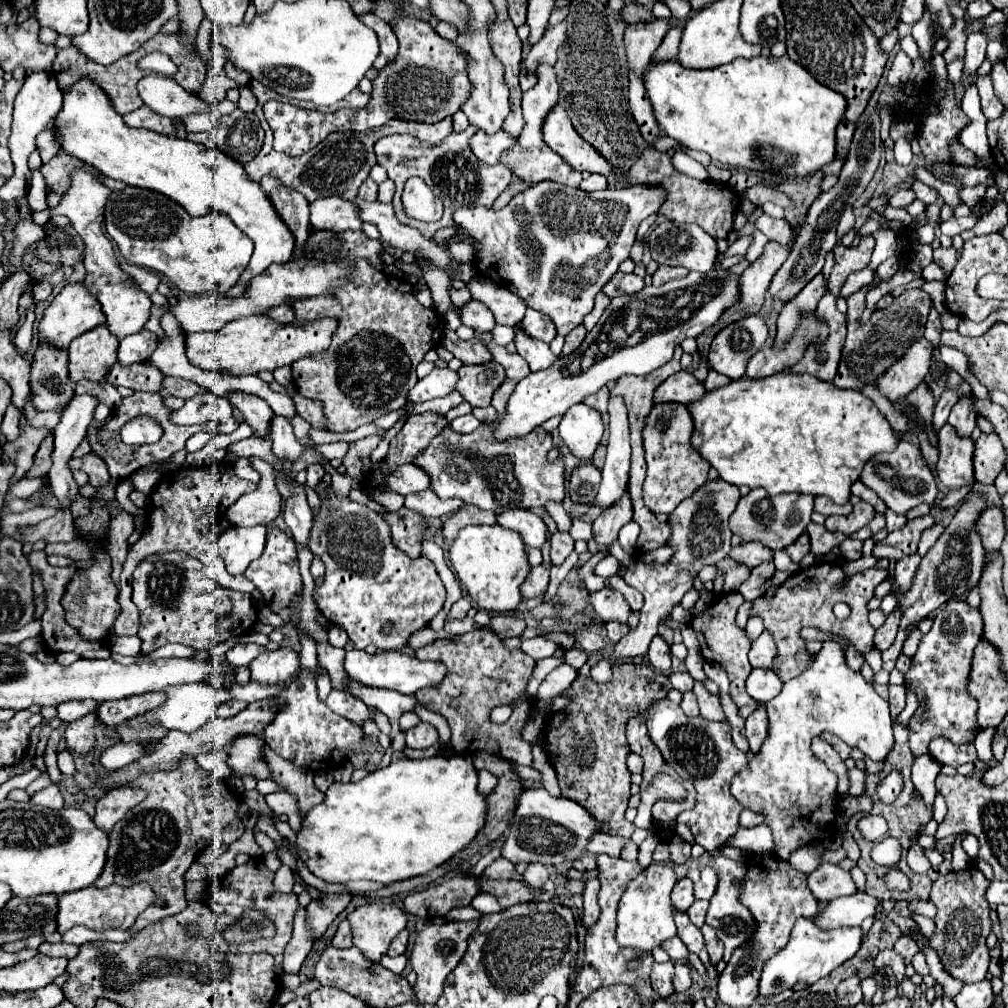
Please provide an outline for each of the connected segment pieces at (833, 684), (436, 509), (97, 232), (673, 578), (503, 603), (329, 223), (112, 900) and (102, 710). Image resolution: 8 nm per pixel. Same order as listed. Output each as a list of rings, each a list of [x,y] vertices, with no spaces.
[[[824,641],[822,651],[814,655],[814,663],[802,675],[784,683],[782,691],[766,703],[766,711],[768,739],[746,769],[736,773],[730,793],[744,809],[764,817],[764,825],[772,829],[776,855],[788,861],[798,847],[824,841],[838,825],[848,823],[848,817],[838,815],[836,807],[838,779],[830,771],[822,771],[822,761],[810,751],[812,737],[830,731],[850,747],[874,751],[876,761],[884,761],[894,745],[892,717],[888,701],[874,691],[872,683],[846,665],[844,651],[834,641]]]
[[[424,489],[420,493],[410,493],[404,497],[404,507],[410,511],[416,511],[424,517],[442,517],[458,511],[462,507],[460,499],[438,499],[432,489]]]
[[[78,169],[78,171],[72,171],[70,173],[70,179],[72,179],[72,185],[70,189],[62,195],[60,203],[55,208],[47,208],[40,212],[33,212],[32,217],[36,224],[43,226],[53,215],[66,215],[70,219],[70,225],[76,229],[76,233],[80,235],[80,239],[84,241],[84,267],[86,267],[86,279],[84,279],[84,285],[86,289],[98,299],[98,303],[102,305],[102,311],[106,315],[106,327],[118,337],[126,337],[126,335],[132,335],[132,333],[138,333],[144,323],[148,321],[150,317],[150,297],[136,287],[134,279],[128,277],[124,271],[120,271],[118,267],[118,259],[114,255],[114,249],[112,249],[112,243],[110,239],[104,235],[102,231],[102,221],[104,221],[104,207],[106,207],[106,201],[110,197],[110,189],[106,185],[102,185],[102,181],[84,171],[84,169]]]
[[[708,481],[704,489],[700,487],[692,497],[684,499],[674,513],[668,517],[668,523],[672,527],[672,537],[668,541],[670,547],[674,547],[674,557],[664,565],[646,565],[646,563],[634,563],[626,569],[624,581],[638,589],[644,595],[644,607],[640,611],[640,621],[636,629],[628,631],[616,645],[614,651],[590,667],[590,677],[594,681],[610,681],[612,679],[612,665],[620,661],[632,661],[636,657],[646,655],[652,637],[658,633],[658,623],[664,615],[670,615],[672,607],[680,603],[684,593],[692,587],[692,579],[704,565],[716,565],[716,561],[724,559],[730,551],[730,539],[732,531],[728,529],[728,517],[734,513],[736,503],[740,499],[740,491],[736,485],[728,485],[726,481]]]
[[[468,525],[456,535],[454,543],[450,545],[448,561],[460,585],[484,611],[514,611],[522,601],[520,585],[524,583],[530,565],[524,553],[524,541],[516,531],[500,525]]]
[[[322,197],[310,203],[310,225],[314,229],[330,229],[330,231],[360,231],[362,221],[358,219],[358,211],[352,201],[344,201],[342,197]]]
[[[138,883],[132,887],[120,887],[120,885],[112,885],[112,887],[88,887],[88,889],[80,889],[80,893],[66,893],[64,897],[58,899],[58,933],[66,933],[68,929],[72,929],[74,925],[84,925],[88,929],[128,929],[136,917],[154,901],[154,893],[150,889],[150,885],[146,883]]]
[[[142,693],[136,697],[104,701],[98,705],[98,717],[104,725],[120,725],[126,719],[156,709],[162,701],[164,701],[164,693]]]

